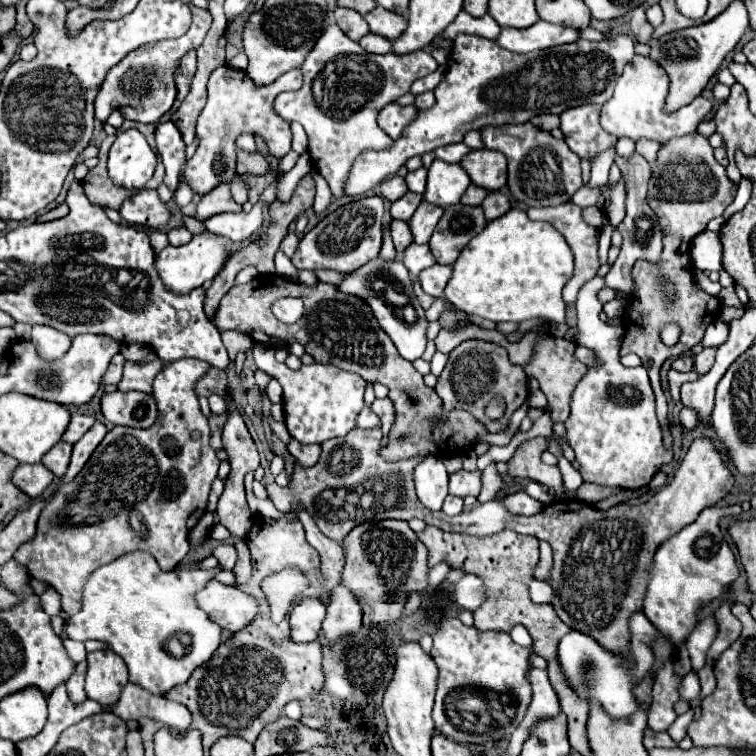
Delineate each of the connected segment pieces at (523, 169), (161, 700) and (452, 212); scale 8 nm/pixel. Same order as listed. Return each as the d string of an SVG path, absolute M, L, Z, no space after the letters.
M531 122L509 126L503 124L501 128L481 128L481 138L485 148L505 154L509 162L509 192L525 206L559 206L569 202L583 184L579 156L571 152L563 140L553 138L547 130L535 128Z
M131 682L123 688L121 698L109 712L121 720L155 718L179 734L187 732L191 724L191 712L183 704L171 702L165 696L151 696L151 692L145 692L145 688Z
M451 204L445 208L429 246L439 264L453 264L465 244L477 236L487 224L483 210L479 206L465 206L465 204Z

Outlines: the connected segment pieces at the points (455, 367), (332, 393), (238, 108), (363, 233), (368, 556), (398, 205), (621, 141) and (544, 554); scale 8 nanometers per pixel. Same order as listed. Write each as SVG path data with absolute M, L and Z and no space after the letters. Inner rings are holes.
M465 340L449 354L449 362L437 380L435 392L443 400L443 408L467 410L477 420L481 420L491 432L503 430L511 414L529 398L527 376L523 368L509 362L503 346L485 340ZM493 398L501 398L507 406L507 412L503 414L501 420L489 420L489 416L485 416L485 408Z
M255 344L253 358L259 370L265 370L269 376L277 378L283 386L283 410L285 426L289 434L301 444L321 444L329 438L345 436L355 428L357 412L363 408L363 392L367 382L353 374L335 368L333 364L311 364L291 370L285 364L275 360L275 350L265 344Z
M227 64L217 66L213 70L213 74L209 76L209 84L207 84L209 98L197 120L197 142L199 142L197 152L191 160L187 160L187 164L183 168L185 182L191 184L195 194L207 194L213 188L217 188L217 184L233 182L233 178L237 176L235 140L239 134L247 132L253 136L261 136L269 150L269 156L273 156L275 160L281 160L291 150L289 124L285 120L281 120L279 116L275 116L271 104L279 92L299 90L301 84L303 84L303 76L301 76L299 68L285 72L273 84L267 84L267 86L253 84L247 74L239 74L233 68L229 68Z
M369 196L351 204L337 208L335 212L327 214L311 232L307 232L291 262L295 268L307 270L323 270L331 268L337 272L355 272L369 260L379 256L381 250L381 218L383 218L383 200L381 196Z
M373 520L359 524L345 538L345 556L347 564L343 570L343 584L357 596L357 602L363 610L363 626L375 628L383 622L397 622L403 616L403 608L407 604L409 592L423 592L427 588L427 548L421 544L417 534L403 520Z
M407 192L405 196L401 196L399 200L395 200L395 202L391 204L391 216L397 218L397 220L409 220L421 200L423 200L421 194Z
M619 138L615 146L616 152L623 157L631 157L635 151L635 142L629 138Z
M541 542L541 560L535 568L535 578L549 582L549 572L553 568L553 550L547 542Z

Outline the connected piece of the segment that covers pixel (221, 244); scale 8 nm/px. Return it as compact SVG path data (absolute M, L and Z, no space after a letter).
M197 234L193 236L193 240L185 246L167 246L165 250L161 250L157 256L155 256L155 268L157 268L157 274L161 278L161 282L165 284L165 288L169 288L169 292L173 294L189 294L191 288L199 288L203 282L207 280L213 280L217 276L217 272L223 268L227 256L235 250L241 250L243 246L247 246L251 242L245 240L241 244L235 244L231 240L225 240L223 236L217 236L217 234Z

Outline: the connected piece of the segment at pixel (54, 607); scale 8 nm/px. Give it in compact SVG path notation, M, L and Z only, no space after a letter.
M49 588L49 590L41 596L41 604L43 604L43 610L45 610L49 616L61 614L61 598L59 598L59 594L57 594L53 588Z

